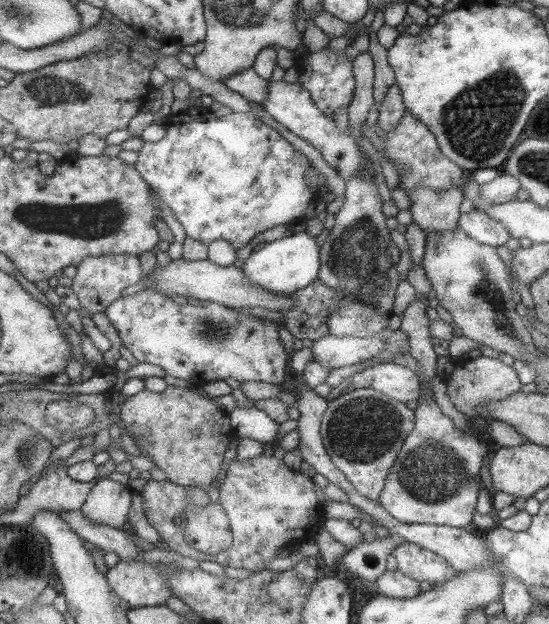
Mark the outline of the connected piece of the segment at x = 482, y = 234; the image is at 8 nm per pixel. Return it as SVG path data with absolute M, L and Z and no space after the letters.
M477 209L470 210L469 213L460 215L457 222L460 228L468 237L475 239L478 243L496 248L506 245L509 231L498 221L486 216Z

